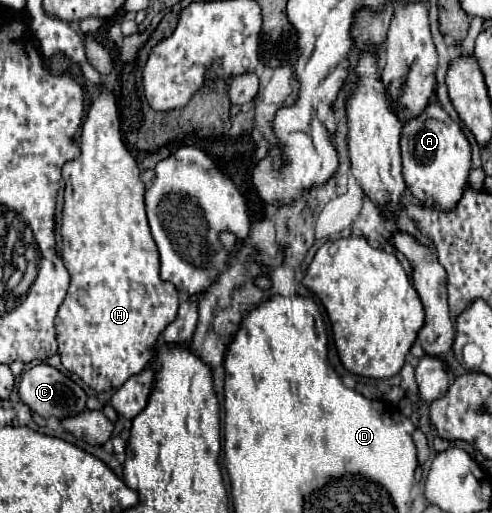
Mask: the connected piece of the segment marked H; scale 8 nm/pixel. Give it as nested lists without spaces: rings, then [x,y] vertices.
[[[103,89],[91,103],[89,113],[85,117],[85,123],[81,127],[81,157],[65,163],[63,167],[63,179],[65,179],[65,205],[63,205],[63,221],[61,221],[61,237],[63,237],[63,249],[61,249],[61,259],[71,275],[71,287],[67,291],[67,297],[63,301],[63,305],[59,307],[57,319],[55,319],[56,338],[58,343],[58,355],[61,357],[63,367],[69,373],[75,373],[85,385],[89,385],[93,391],[101,393],[101,391],[115,391],[117,387],[121,387],[129,377],[139,375],[151,361],[153,361],[153,347],[157,347],[159,335],[161,331],[173,323],[173,319],[177,319],[177,307],[179,307],[179,293],[175,291],[175,287],[171,283],[163,283],[159,279],[159,251],[157,245],[151,237],[149,225],[147,225],[147,217],[145,217],[145,203],[143,203],[143,193],[145,187],[139,179],[139,167],[133,154],[128,150],[124,143],[124,139],[120,129],[120,116],[115,105],[115,97]]]

